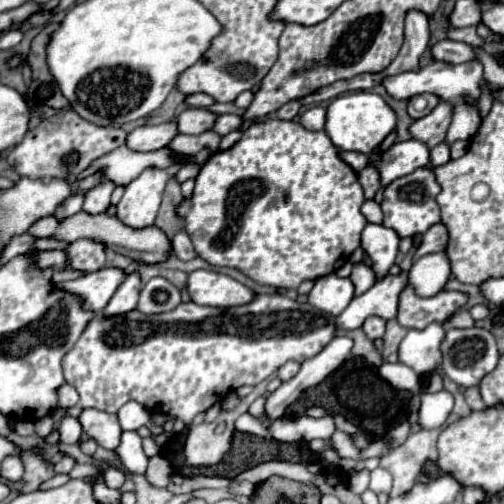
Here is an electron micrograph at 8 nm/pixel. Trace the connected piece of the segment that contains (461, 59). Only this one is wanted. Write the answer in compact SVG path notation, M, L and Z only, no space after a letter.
M452 39L438 41L438 43L432 47L432 55L434 55L434 59L446 61L446 63L452 63L452 65L468 63L468 61L478 59L478 55L476 55L476 51L474 51L472 45L468 45L468 43L458 43L458 41L452 41Z

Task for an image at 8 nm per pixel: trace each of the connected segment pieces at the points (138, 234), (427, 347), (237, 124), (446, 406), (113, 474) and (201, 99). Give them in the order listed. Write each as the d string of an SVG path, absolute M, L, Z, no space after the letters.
M80 211L80 213L64 219L62 223L58 223L54 217L44 217L44 221L36 221L36 225L32 225L32 229L28 233L36 235L36 237L56 237L56 239L62 239L62 241L68 241L68 243L72 243L76 239L82 239L82 237L96 239L96 241L106 243L116 253L128 255L132 259L140 259L144 263L164 261L168 257L168 251L170 251L170 241L166 239L166 235L158 227L132 229L132 227L126 227L124 223L120 223L116 217L110 217L106 213L102 213L102 215L88 215L88 213Z
M432 323L424 331L410 329L398 349L400 363L412 367L418 375L432 373L440 365L442 339L444 339L444 327L440 323Z
M218 115L218 121L216 121L216 133L218 135L228 135L230 131L236 131L242 127L242 117L240 115Z
M436 391L436 393L420 393L420 425L424 429L442 427L452 411L454 397L448 391Z
M116 467L104 469L102 475L104 475L104 483L108 487L112 487L112 489L118 489L118 485L124 485L124 473L120 469L116 469Z
M194 93L186 97L186 105L188 107L210 107L214 103L212 97L208 97L206 93Z

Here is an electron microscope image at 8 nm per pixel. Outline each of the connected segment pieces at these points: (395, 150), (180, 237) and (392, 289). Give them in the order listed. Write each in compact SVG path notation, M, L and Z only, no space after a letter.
M416 139L394 143L386 151L370 153L370 163L368 165L376 167L378 173L380 173L380 191L376 193L374 199L380 203L384 189L392 181L412 173L418 167L428 165L428 161L430 161L428 147L422 141L416 141Z
M178 231L174 241L172 241L172 247L174 247L174 253L178 259L182 261L192 261L196 257L196 251L194 251L194 245L190 241L190 237L184 233L184 231Z
M408 273L386 275L376 285L372 285L364 295L354 297L352 303L336 317L336 325L342 329L356 329L362 323L376 315L382 319L394 319L398 313L398 297L408 285Z

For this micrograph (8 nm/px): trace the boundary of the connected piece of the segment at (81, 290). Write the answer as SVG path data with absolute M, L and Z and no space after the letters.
M104 267L86 277L58 283L58 287L68 289L70 293L76 293L78 297L82 297L86 309L102 311L104 305L112 299L112 293L116 293L116 289L120 287L120 281L124 281L124 277L126 277L124 269Z

